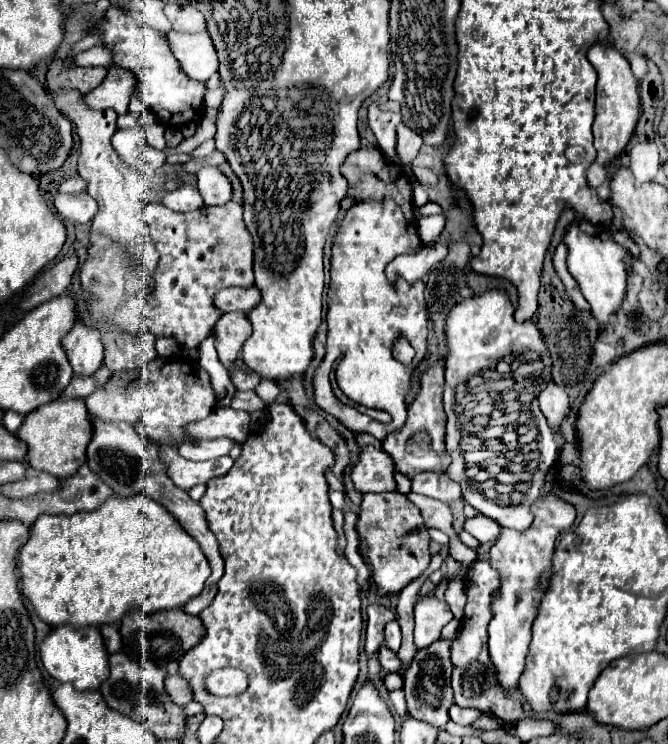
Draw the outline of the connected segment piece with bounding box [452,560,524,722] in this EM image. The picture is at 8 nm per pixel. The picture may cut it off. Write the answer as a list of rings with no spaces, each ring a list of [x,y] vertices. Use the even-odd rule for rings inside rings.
[[[476,560],[466,578],[466,608],[464,608],[464,628],[462,634],[452,642],[452,690],[454,690],[454,702],[462,708],[476,708],[480,712],[486,714],[494,714],[504,722],[516,722],[522,718],[522,706],[518,700],[518,694],[514,692],[512,696],[504,696],[504,692],[500,690],[494,674],[492,674],[492,662],[488,656],[488,648],[486,648],[486,628],[488,622],[492,620],[492,598],[494,593],[500,586],[499,573],[490,568],[488,562]]]

